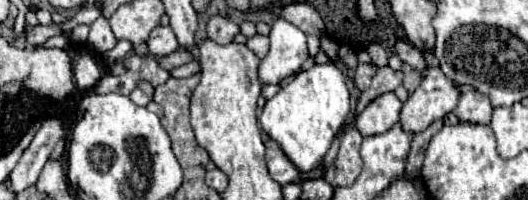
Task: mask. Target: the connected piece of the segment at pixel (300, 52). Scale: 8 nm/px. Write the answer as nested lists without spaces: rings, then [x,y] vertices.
[[[276,19],[270,31],[270,51],[258,69],[260,81],[280,83],[298,73],[308,59],[304,31],[284,19]]]

